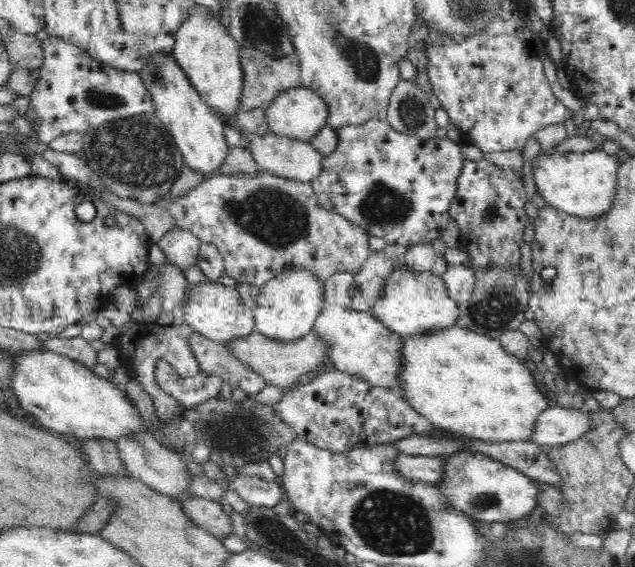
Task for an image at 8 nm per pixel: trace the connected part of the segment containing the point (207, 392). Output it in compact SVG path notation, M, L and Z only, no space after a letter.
M158 359L158 363L155 364L154 379L161 391L186 408L218 397L224 382L216 374L202 371L194 377L184 378L164 359Z

